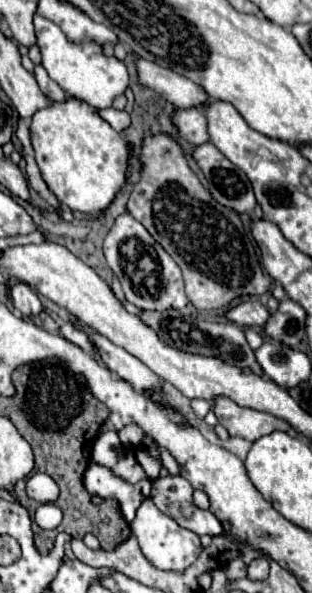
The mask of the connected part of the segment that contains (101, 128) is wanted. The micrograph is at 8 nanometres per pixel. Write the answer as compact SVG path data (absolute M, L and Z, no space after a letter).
M79 99L53 103L33 115L31 143L43 181L51 193L77 213L99 213L109 207L125 183L127 147L119 133Z

